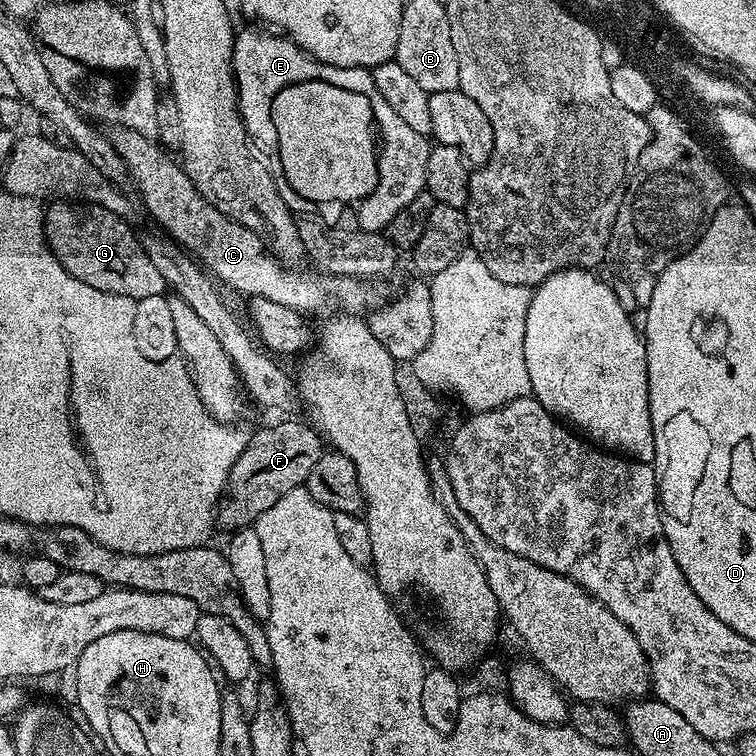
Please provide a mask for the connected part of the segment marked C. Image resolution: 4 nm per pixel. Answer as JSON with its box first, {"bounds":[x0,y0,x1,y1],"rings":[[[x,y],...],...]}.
{"bounds":[111,130,373,314],"rings":[[[131,130],[120,131],[124,132],[113,135],[111,142],[131,172],[131,183],[140,191],[145,210],[165,228],[163,231],[185,253],[195,257],[217,281],[220,279],[234,291],[246,292],[249,297],[270,298],[270,302],[278,302],[278,306],[290,306],[290,310],[301,314],[327,313],[329,310],[364,314],[373,307],[372,292],[364,285],[367,283],[363,279],[331,274],[320,277],[312,272],[291,272],[290,269],[283,268],[271,256],[273,253],[266,247],[260,233],[252,232],[217,210],[196,189],[194,182],[190,182],[183,167],[177,161],[175,164],[170,157],[164,156],[168,155],[165,149],[151,135]]]}

